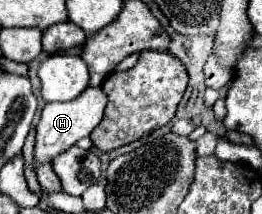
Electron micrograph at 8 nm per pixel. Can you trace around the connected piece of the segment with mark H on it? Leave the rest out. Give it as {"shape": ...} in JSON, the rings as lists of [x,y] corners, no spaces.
{"shape":[[[88,86],[78,98],[70,100],[70,102],[48,102],[42,108],[40,114],[40,122],[36,124],[36,138],[34,138],[34,164],[32,168],[36,170],[40,164],[52,162],[58,154],[62,154],[64,150],[68,150],[70,146],[74,146],[80,138],[90,136],[90,132],[100,124],[104,108],[106,108],[106,94],[102,92],[102,88],[92,88]]]}

